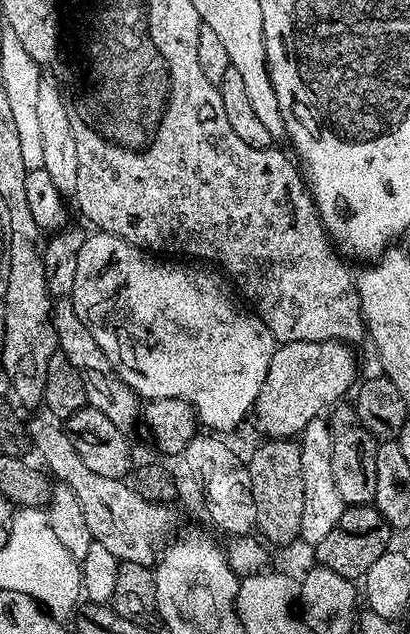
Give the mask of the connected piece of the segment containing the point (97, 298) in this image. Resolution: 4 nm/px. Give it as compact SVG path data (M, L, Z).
M91 233L81 245L81 254L77 256L77 281L73 281L73 289L69 298L73 309L77 309L77 317L81 317L81 321L85 321L85 329L89 329L89 333L93 333L93 341L97 341L97 345L101 345L105 357L109 357L111 368L118 373L121 381L125 381L135 391L140 400L146 401L161 397L184 399L186 403L195 408L198 422L202 426L203 423L207 426L204 428L215 433L224 433L223 431L233 430L246 415L248 418L252 414L257 401L257 393L261 393L261 385L269 373L269 361L273 361L277 341L250 306L242 307L235 300L236 292L233 290L232 284L218 270L207 265L179 262L187 261L164 261L154 254L143 251L140 247L132 247L130 243L125 242L124 239L118 239L115 235Z

